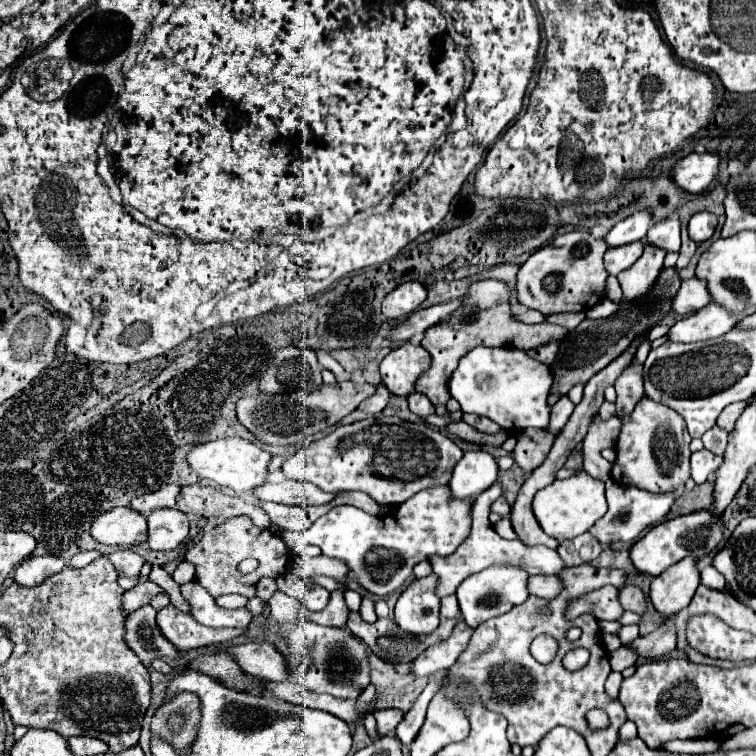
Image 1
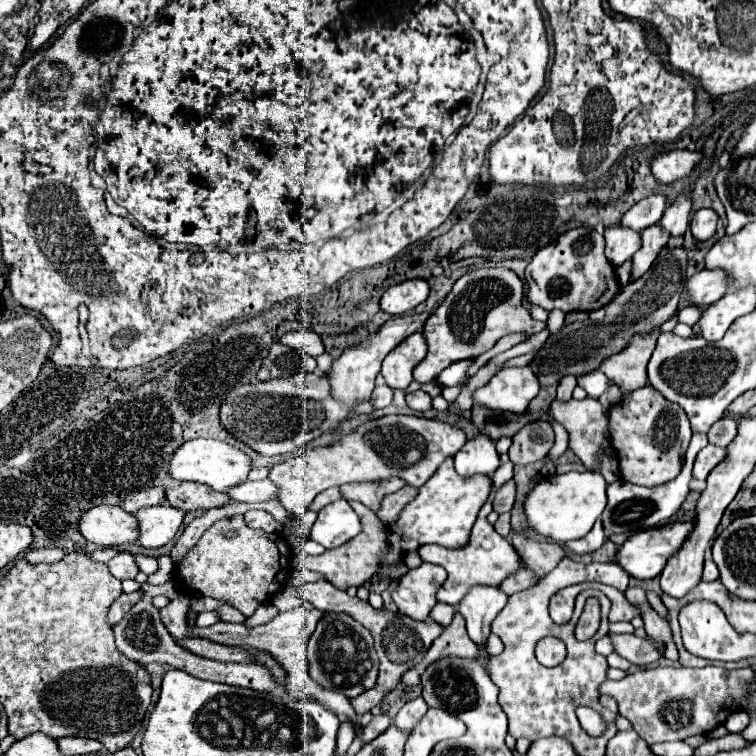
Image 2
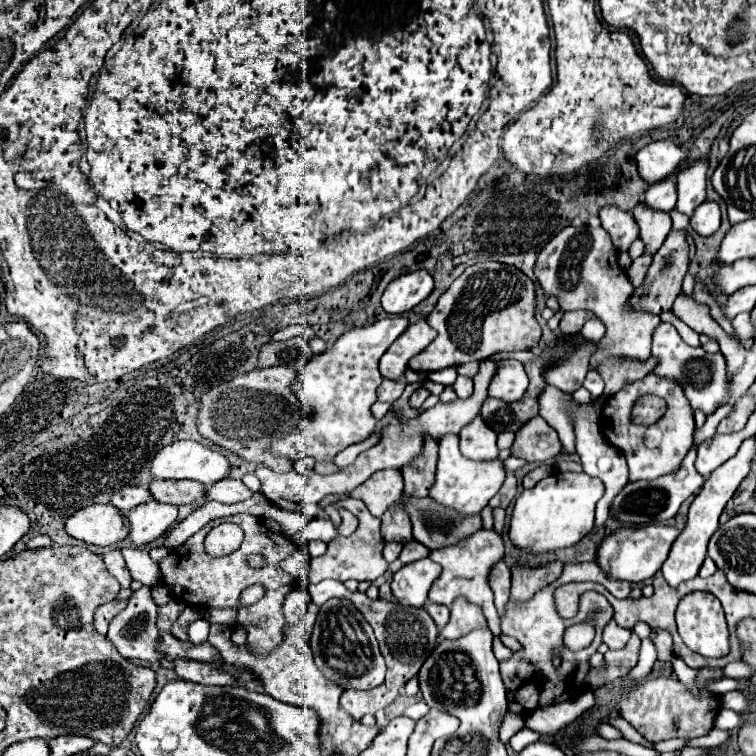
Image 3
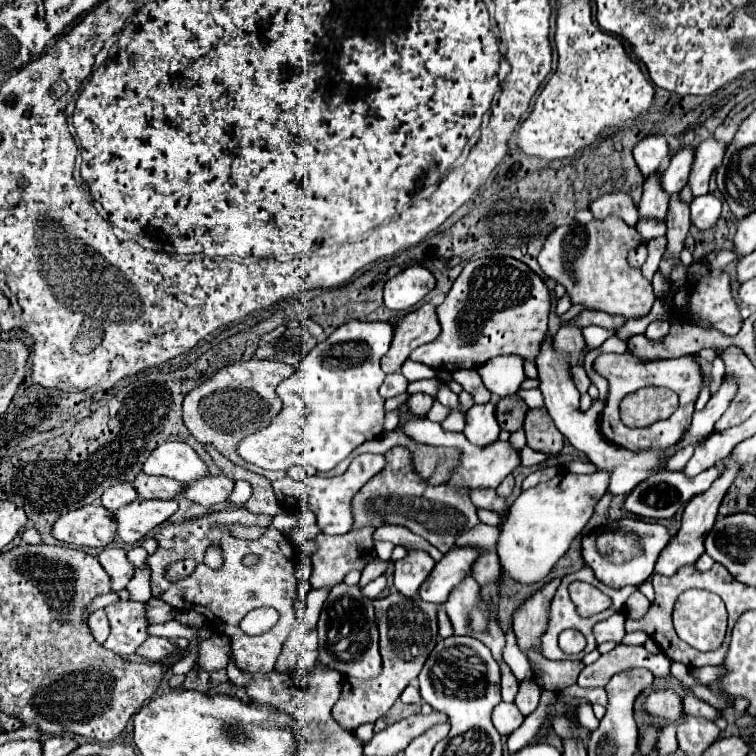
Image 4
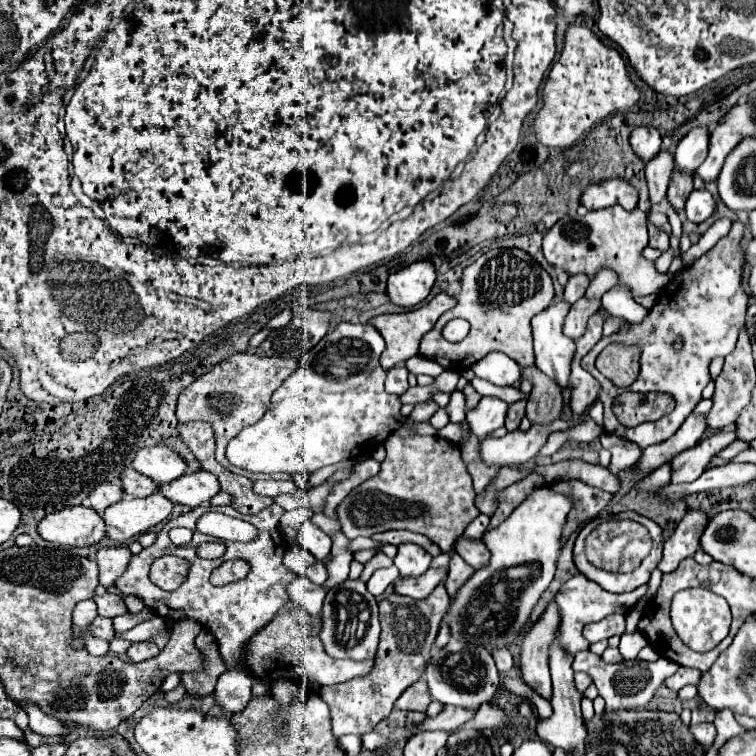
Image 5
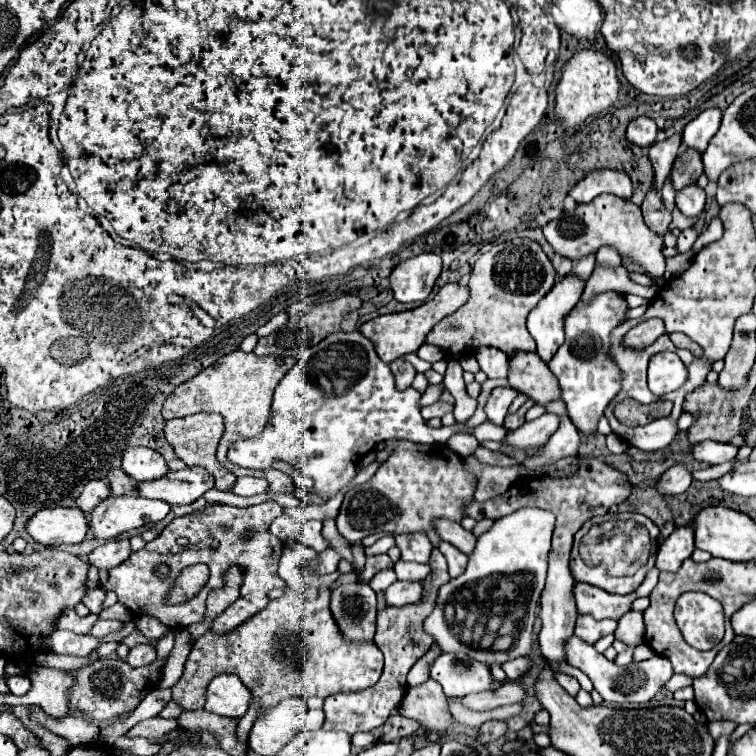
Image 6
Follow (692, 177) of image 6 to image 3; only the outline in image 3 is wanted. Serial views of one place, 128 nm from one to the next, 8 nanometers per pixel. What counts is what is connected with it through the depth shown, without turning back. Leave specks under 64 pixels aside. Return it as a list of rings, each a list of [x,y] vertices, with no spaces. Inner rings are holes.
[[[672,230],[664,244],[660,246],[660,250],[654,254],[654,262],[646,274],[646,280],[640,288],[636,288],[636,292],[632,294],[630,306],[636,310],[648,310],[654,314],[660,314],[664,310],[670,310],[676,296],[680,294],[682,288],[682,278],[688,270],[688,242],[686,242],[686,232],[684,230]]]

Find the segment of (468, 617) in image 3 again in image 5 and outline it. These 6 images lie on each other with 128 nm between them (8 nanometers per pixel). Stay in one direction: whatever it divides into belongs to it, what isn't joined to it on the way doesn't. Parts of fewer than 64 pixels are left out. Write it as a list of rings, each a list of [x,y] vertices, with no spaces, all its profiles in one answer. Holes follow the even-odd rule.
[[[452,552],[450,554],[450,564],[448,564],[448,576],[446,576],[446,590],[452,596],[452,592],[456,592],[456,588],[460,588],[460,584],[464,584],[464,580],[468,580],[468,576],[472,576],[474,568],[464,564],[464,560]],[[508,650],[494,652],[494,662],[496,662],[496,666],[498,666],[498,672],[508,672],[508,670],[512,670],[512,666],[514,666],[512,654],[510,654]]]

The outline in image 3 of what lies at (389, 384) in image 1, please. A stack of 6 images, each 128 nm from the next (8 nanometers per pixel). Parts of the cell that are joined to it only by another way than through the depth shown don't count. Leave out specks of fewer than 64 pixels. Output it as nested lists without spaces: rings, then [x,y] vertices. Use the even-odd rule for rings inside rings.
[[[420,318],[418,322],[412,322],[410,328],[402,332],[400,338],[388,348],[388,352],[380,360],[380,372],[384,378],[400,380],[404,378],[404,372],[408,368],[408,360],[422,352],[434,338],[436,330],[426,322],[426,318]]]

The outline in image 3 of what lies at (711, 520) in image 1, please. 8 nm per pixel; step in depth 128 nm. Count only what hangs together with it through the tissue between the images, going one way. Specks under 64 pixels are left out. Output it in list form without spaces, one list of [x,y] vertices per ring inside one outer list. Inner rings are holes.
[[[640,526],[640,528],[620,528],[614,534],[606,536],[596,550],[596,564],[606,572],[606,576],[614,580],[626,582],[644,582],[652,578],[664,564],[672,542],[680,532],[674,526]]]

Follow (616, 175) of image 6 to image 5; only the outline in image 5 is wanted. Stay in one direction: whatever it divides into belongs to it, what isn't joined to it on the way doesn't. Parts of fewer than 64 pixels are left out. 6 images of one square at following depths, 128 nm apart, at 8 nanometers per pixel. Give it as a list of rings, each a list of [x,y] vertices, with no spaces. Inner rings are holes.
[[[608,178],[602,180],[598,184],[590,184],[582,196],[580,196],[582,206],[586,206],[588,210],[596,210],[596,208],[608,208],[614,204],[620,204],[626,210],[636,208],[638,204],[638,192],[636,188],[620,178]]]

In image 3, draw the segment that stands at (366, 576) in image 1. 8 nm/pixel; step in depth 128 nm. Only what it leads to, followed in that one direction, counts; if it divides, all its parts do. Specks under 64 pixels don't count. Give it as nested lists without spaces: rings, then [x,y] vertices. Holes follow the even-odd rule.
[[[448,434],[440,438],[440,460],[438,460],[438,470],[436,470],[436,482],[430,490],[430,498],[444,506],[452,506],[462,514],[478,514],[484,506],[488,506],[488,500],[500,490],[504,484],[506,470],[504,462],[500,458],[496,460],[484,460],[476,462],[470,458],[464,458],[460,448],[458,448],[458,436]],[[314,518],[308,522],[308,526],[296,536],[300,542],[310,542],[310,540],[322,540],[330,542],[336,536],[336,526],[330,520],[324,518]]]

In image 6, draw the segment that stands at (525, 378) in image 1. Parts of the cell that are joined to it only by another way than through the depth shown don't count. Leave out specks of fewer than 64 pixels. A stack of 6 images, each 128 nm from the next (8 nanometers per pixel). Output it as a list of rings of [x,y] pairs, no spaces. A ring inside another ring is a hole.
[[[480,346],[480,348],[472,350],[472,356],[478,360],[482,372],[488,378],[506,378],[508,376],[508,356],[502,350],[490,348],[490,346]]]

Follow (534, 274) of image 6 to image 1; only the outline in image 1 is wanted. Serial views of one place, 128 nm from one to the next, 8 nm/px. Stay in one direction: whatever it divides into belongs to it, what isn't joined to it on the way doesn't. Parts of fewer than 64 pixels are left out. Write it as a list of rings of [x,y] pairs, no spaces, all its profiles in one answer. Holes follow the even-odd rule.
[[[478,280],[468,288],[468,294],[462,300],[462,306],[452,312],[448,320],[442,320],[440,324],[434,324],[424,332],[422,346],[430,352],[432,364],[426,372],[422,372],[414,384],[416,392],[422,392],[430,398],[432,404],[446,404],[450,398],[448,392],[448,380],[452,370],[456,370],[458,360],[468,354],[476,346],[504,346],[506,342],[518,346],[520,350],[536,348],[548,340],[562,340],[564,332],[568,332],[562,326],[556,324],[522,324],[514,320],[512,308],[510,308],[510,288],[502,280]]]

